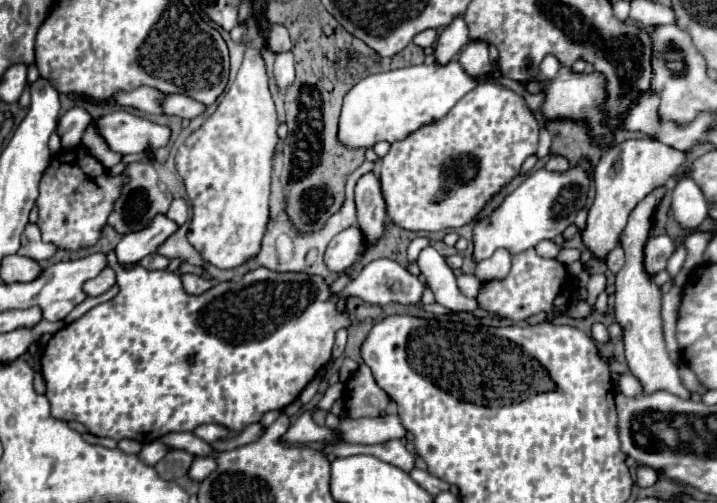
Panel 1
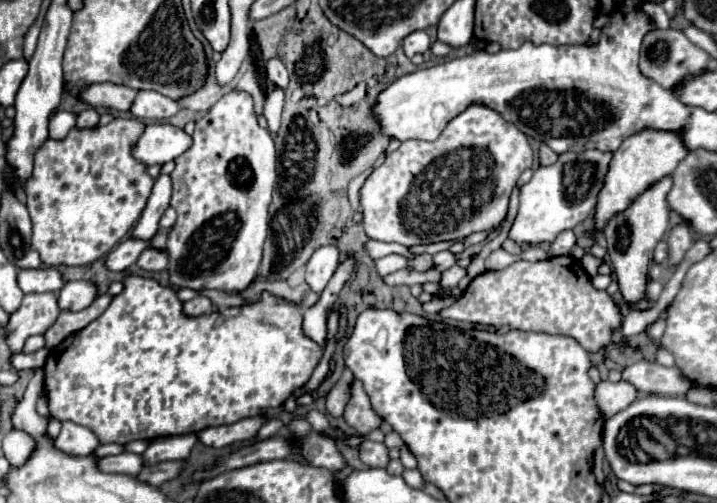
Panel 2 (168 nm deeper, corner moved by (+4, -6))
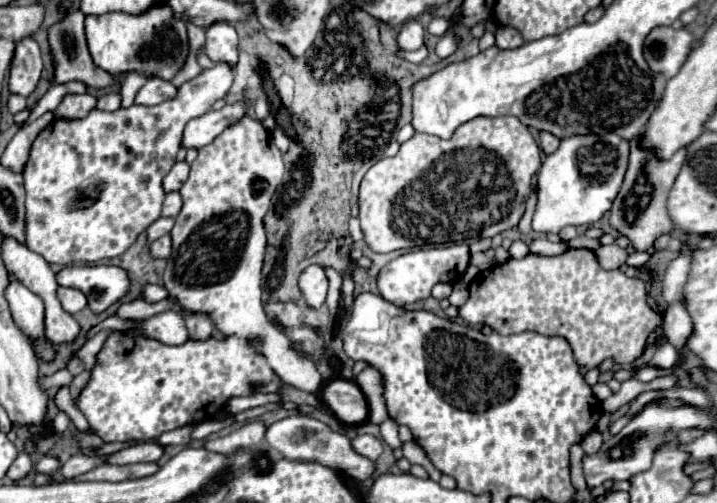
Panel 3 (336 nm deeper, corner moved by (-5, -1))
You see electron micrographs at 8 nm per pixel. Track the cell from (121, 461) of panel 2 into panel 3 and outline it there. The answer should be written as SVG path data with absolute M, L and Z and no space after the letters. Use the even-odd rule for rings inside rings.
M83 452L71 456L65 464L61 464L59 468L59 474L63 480L73 480L75 476L81 476L85 472L89 472L91 468L95 468L97 464L103 464L105 462L105 456L99 456L99 458L93 458L93 456L85 456Z

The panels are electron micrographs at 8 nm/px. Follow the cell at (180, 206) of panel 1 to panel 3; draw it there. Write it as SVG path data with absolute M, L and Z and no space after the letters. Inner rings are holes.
M169 192L165 202L163 202L163 210L161 216L177 216L181 212L181 194L179 192Z

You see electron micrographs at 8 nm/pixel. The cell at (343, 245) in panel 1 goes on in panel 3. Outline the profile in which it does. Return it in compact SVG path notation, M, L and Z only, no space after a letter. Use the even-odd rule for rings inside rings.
M313 264L301 272L299 290L305 298L305 304L309 304L311 308L321 308L325 304L327 278L325 278L323 268L319 264Z

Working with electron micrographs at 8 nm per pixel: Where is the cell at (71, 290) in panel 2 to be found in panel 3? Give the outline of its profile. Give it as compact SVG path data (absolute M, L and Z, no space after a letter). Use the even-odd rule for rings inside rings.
M59 286L57 288L57 298L59 298L63 310L69 312L69 314L75 314L75 312L79 312L79 310L83 310L87 306L87 298L75 288Z

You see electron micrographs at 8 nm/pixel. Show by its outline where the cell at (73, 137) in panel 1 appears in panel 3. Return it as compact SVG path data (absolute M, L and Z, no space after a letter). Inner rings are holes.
M109 92L109 94L105 94L105 96L101 96L101 98L97 100L97 108L99 108L99 110L113 112L113 110L117 110L119 106L121 106L121 94L119 94L119 92Z

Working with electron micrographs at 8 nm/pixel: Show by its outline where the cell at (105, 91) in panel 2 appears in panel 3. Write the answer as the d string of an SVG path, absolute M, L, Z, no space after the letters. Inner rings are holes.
M81 10L69 12L65 14L61 20L57 20L55 24L51 24L47 28L47 40L49 40L49 48L51 48L51 58L55 62L55 70L53 70L53 82L55 84L65 84L71 80L81 80L91 88L105 88L115 84L113 76L101 68L95 66L95 62L91 60L91 54L87 50L87 42L85 42L85 30L83 30L83 22L85 22L85 14Z

